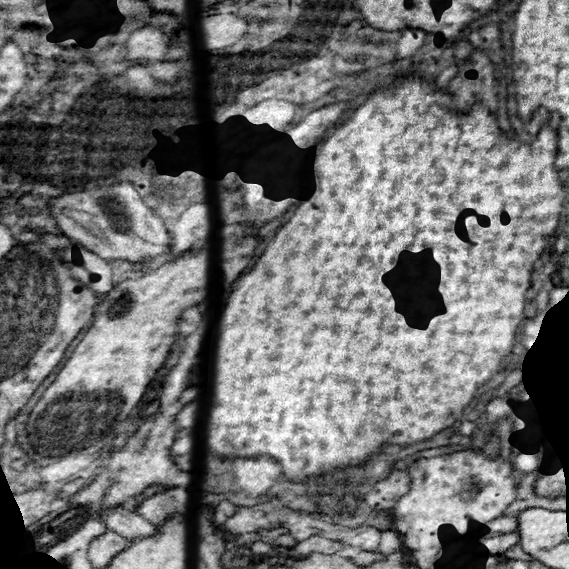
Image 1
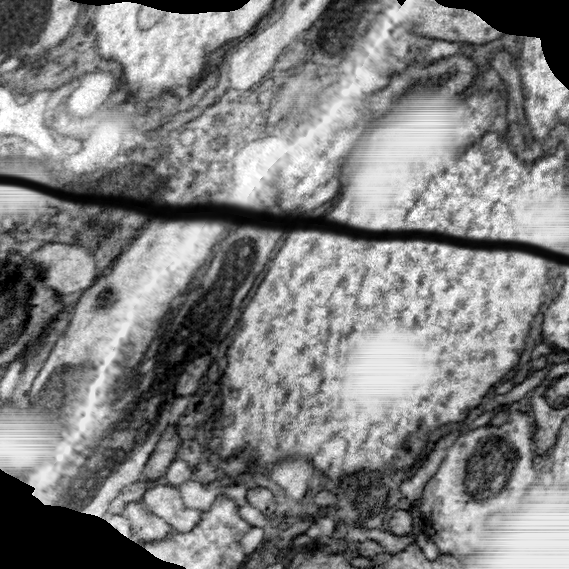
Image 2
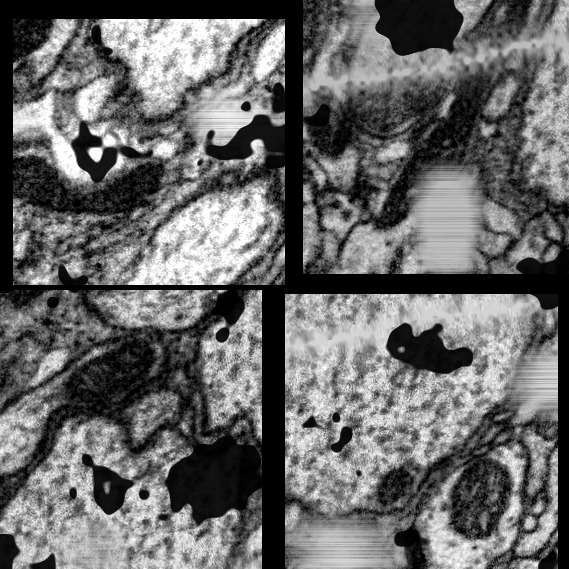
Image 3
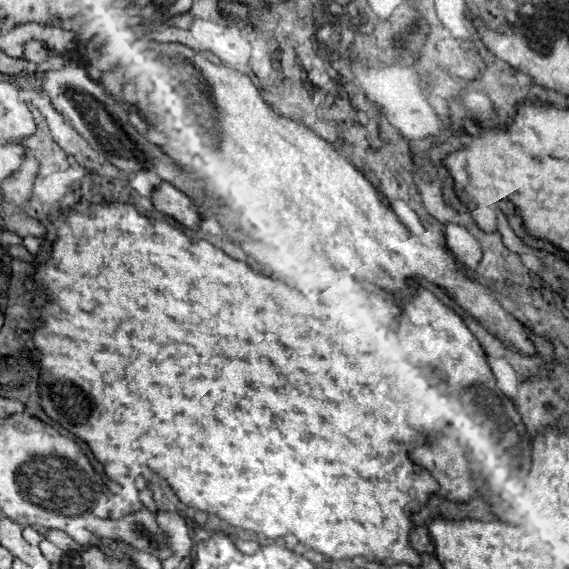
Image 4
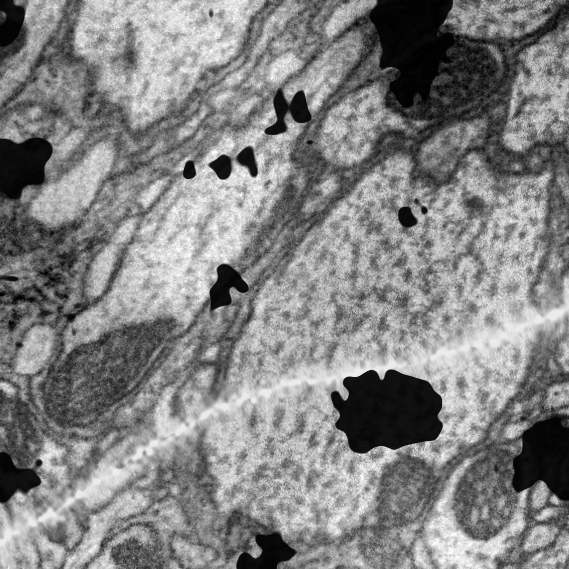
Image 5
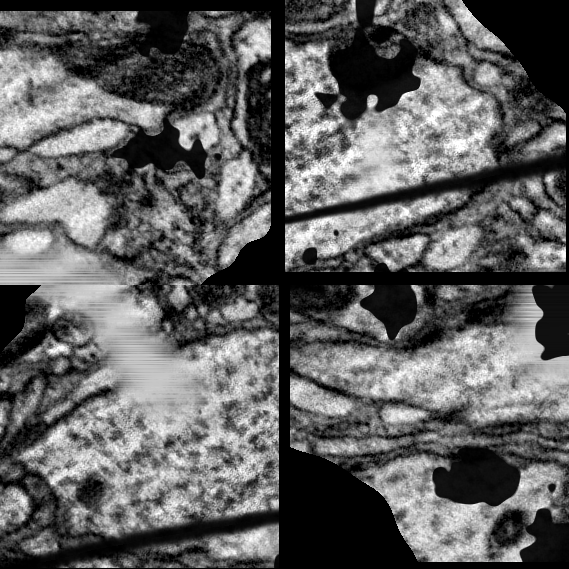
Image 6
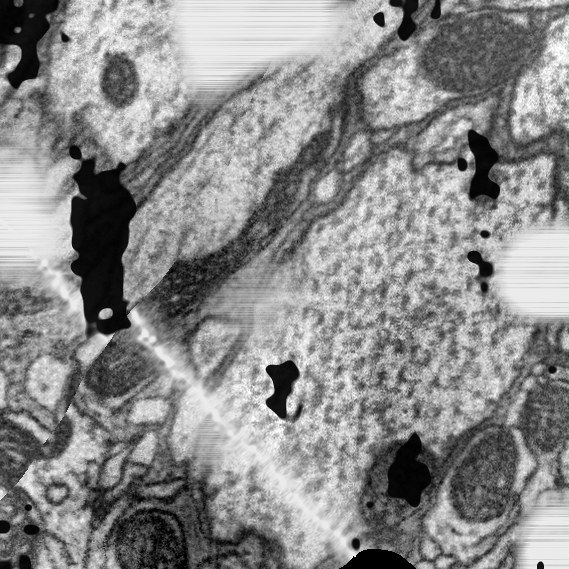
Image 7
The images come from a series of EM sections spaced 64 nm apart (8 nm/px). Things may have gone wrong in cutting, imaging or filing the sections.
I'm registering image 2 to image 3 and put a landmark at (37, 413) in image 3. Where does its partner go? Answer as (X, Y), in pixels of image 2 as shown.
(356, 129)

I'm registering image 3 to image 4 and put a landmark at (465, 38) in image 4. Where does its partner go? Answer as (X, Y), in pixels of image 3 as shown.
(25, 121)

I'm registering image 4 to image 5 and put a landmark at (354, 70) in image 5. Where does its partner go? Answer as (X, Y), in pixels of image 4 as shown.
(506, 356)

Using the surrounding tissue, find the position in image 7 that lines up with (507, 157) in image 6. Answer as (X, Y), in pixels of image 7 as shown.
(255, 532)

